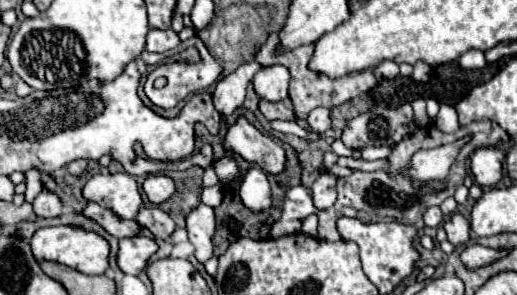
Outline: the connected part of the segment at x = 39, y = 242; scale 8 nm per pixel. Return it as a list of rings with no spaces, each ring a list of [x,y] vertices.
[[[55,226],[55,228],[41,228],[31,238],[31,250],[37,262],[49,260],[57,264],[65,264],[73,270],[79,270],[83,274],[105,274],[109,268],[109,244],[95,232],[83,232],[75,226]]]

